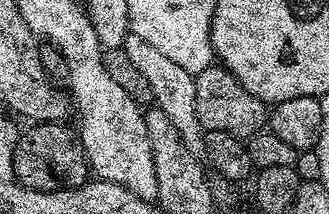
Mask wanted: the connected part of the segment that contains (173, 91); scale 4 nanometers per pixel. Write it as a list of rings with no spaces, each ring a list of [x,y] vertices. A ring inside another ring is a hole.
[[[130,35],[124,40],[123,50],[126,55],[130,55],[130,63],[134,63],[134,67],[138,67],[138,71],[142,71],[146,83],[150,83],[155,108],[162,110],[170,119],[170,123],[174,123],[174,127],[178,127],[178,135],[182,135],[190,152],[197,155],[203,154],[206,130],[200,126],[196,110],[195,76],[182,71],[182,67],[178,67],[178,63],[173,63],[167,55],[162,55],[162,51],[155,49],[151,43],[146,43],[146,39],[138,39],[136,36]]]

